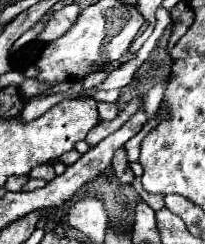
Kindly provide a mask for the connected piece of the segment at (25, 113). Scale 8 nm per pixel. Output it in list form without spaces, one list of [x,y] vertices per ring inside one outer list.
[[[68,92],[65,93],[59,93],[59,94],[54,94],[50,96],[45,96],[45,97],[36,97],[36,98],[31,98],[29,99],[28,103],[24,106],[24,109],[21,111],[19,114],[22,122],[28,123],[41,115],[43,115],[50,107],[53,107],[54,105],[57,105],[63,99],[66,98],[77,98],[79,95],[71,95]]]

